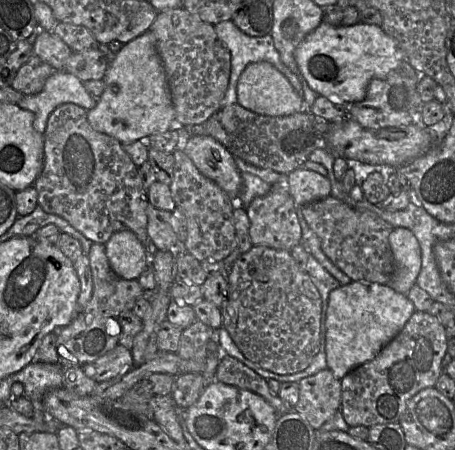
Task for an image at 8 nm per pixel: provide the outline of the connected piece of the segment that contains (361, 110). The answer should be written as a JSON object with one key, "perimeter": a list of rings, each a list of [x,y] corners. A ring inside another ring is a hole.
{"perimeter":[[[407,62],[384,78],[372,79],[368,85],[366,97],[360,102],[346,106],[347,114],[361,126],[368,129],[407,126],[412,124],[412,115],[422,106],[416,87],[420,75]]]}

